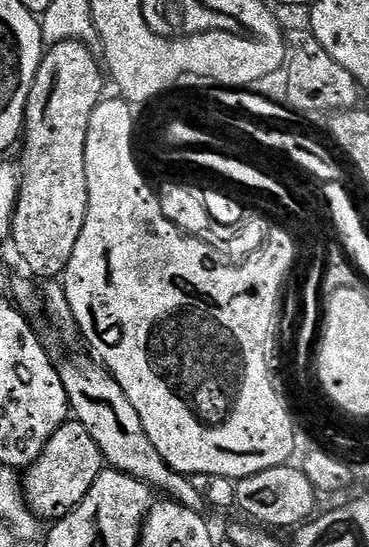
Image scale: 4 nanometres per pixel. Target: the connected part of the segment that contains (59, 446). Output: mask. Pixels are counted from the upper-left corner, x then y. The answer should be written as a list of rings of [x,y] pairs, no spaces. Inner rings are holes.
[[[69,418],[46,442],[46,450],[23,473],[24,497],[28,509],[41,522],[55,522],[70,514],[86,498],[90,486],[100,477],[106,461],[98,450],[98,442],[90,438],[90,430],[82,426],[79,420]]]

